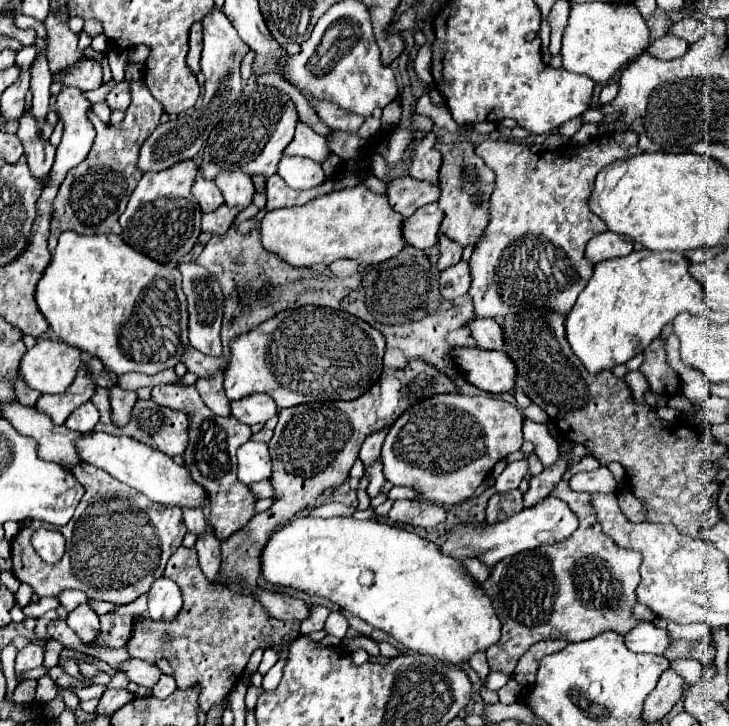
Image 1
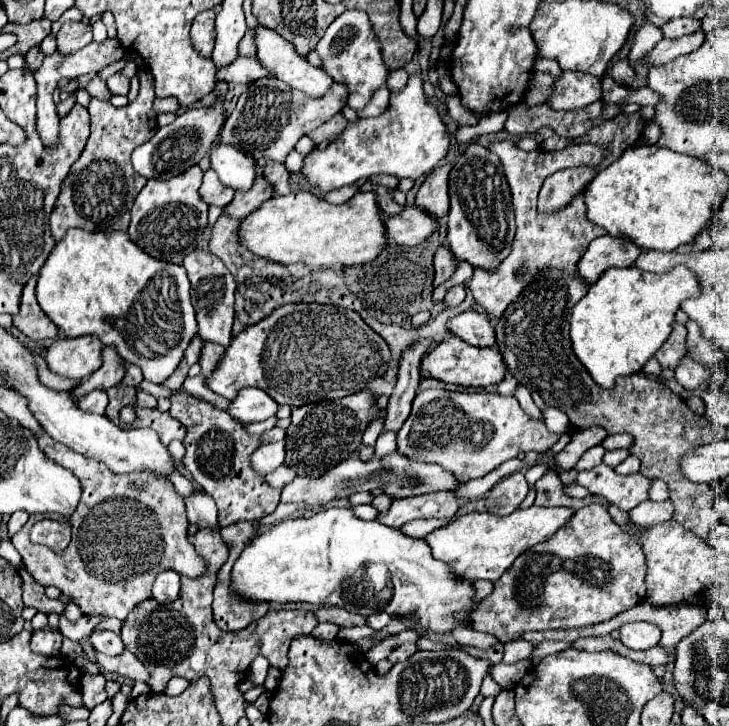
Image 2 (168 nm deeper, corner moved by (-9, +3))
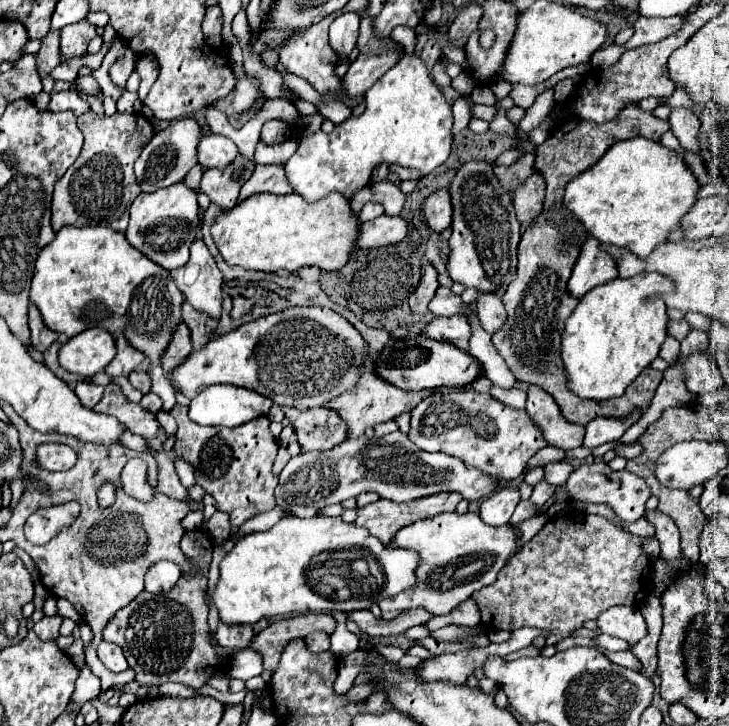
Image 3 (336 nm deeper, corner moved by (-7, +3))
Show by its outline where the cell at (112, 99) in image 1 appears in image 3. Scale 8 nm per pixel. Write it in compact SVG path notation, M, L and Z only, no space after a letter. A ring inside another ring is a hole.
M127 48L127 52L115 60L115 64L109 68L109 76L111 80L119 86L119 88L125 88L125 82L127 78L131 76L131 72L135 70L135 58L137 54L133 54L133 50Z

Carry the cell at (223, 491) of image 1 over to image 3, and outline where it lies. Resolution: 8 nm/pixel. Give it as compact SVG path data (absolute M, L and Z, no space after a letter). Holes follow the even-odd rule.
M175 404L171 416L177 420L177 440L175 454L185 458L195 468L195 482L205 488L217 502L217 510L229 514L231 526L241 526L245 520L267 512L275 506L273 490L277 478L271 472L273 460L277 456L277 440L269 430L271 420L257 418L237 428L221 426L199 426L187 416L187 406Z

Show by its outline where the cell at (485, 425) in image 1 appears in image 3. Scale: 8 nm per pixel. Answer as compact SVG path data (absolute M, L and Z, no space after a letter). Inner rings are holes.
M445 390L425 398L411 412L409 440L427 452L457 456L469 468L479 468L505 482L519 478L529 458L545 446L541 430L533 426L525 410L505 406L475 390Z

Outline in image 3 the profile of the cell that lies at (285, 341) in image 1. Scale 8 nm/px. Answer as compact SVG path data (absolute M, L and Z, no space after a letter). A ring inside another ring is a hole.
M297 306L217 336L201 350L193 350L167 378L187 398L197 396L213 384L233 384L255 390L271 398L277 406L307 410L321 406L345 390L353 390L365 356L367 346L361 334L343 316L327 308Z

